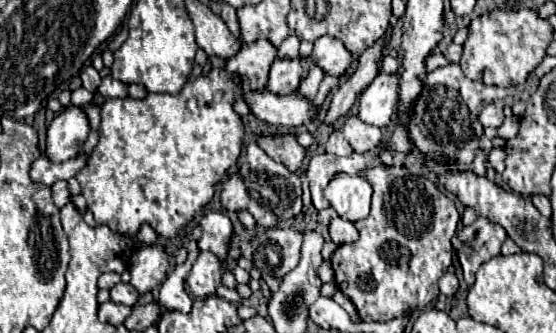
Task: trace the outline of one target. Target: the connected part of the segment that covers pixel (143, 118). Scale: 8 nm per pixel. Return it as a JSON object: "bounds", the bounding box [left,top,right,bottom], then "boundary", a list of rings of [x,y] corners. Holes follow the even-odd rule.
{"bounds":[76,38,278,238],"boundary":[[[260,38],[252,44],[242,44],[240,52],[224,68],[210,70],[208,76],[188,82],[178,96],[148,94],[144,100],[130,96],[106,100],[98,130],[100,142],[92,150],[86,168],[76,174],[94,220],[122,234],[134,234],[146,222],[166,238],[172,238],[192,220],[210,202],[214,186],[240,156],[244,124],[232,110],[232,102],[238,100],[242,90],[266,86],[276,56],[278,48]],[[234,72],[244,78],[242,86],[230,82]]]}

